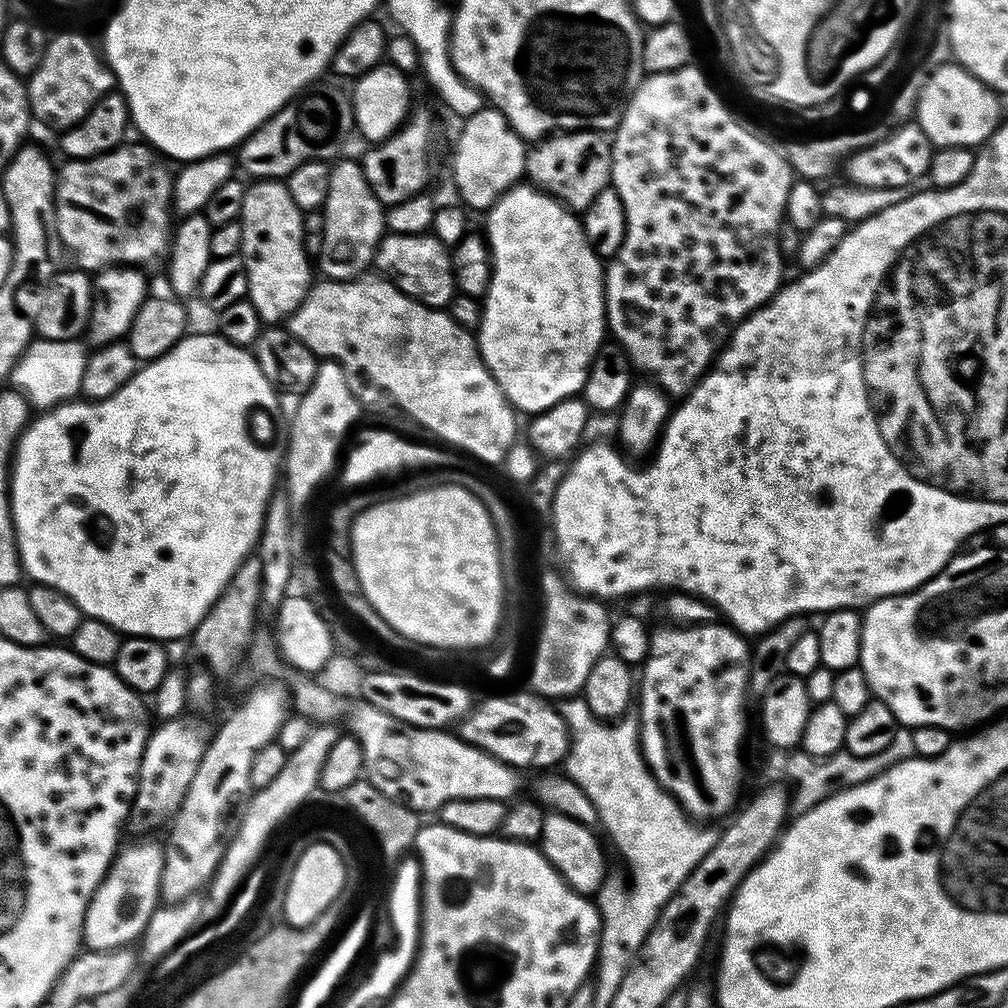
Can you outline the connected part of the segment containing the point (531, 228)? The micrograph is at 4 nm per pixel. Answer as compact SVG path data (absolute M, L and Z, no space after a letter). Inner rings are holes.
M571 211L564 216L512 216L512 220L486 220L486 230L491 277L482 296L478 351L517 413L545 412L550 406L575 397L583 389L588 367L605 343L605 265L589 243L583 223Z

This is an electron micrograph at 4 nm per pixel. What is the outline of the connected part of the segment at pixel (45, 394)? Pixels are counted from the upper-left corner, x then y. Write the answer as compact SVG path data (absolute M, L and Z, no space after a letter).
M79 339L31 341L8 375L9 382L12 382L11 387L21 392L29 405L36 410L47 410L75 397L72 395L77 395L78 392L76 382L82 378L82 370L85 369L88 357L87 350L80 343Z

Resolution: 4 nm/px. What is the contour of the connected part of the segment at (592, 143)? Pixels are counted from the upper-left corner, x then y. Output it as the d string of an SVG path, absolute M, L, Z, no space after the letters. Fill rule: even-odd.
M572 130L576 132L564 132L561 136L548 136L540 140L528 153L522 156L522 172L528 175L527 183L535 189L547 193L564 208L573 213L580 214L589 208L601 191L609 187L612 179L612 145L609 137L599 136L596 130Z

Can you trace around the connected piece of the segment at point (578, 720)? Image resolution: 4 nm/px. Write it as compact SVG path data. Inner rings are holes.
M572 698L558 706L560 716L568 727L570 743L569 750L562 764L565 775L578 784L586 795L594 802L600 819L599 827L608 831L614 847L620 851L628 872L632 875L632 885L627 888L620 880L605 879L600 887L599 897L604 897L611 904L599 905L600 910L600 939L598 955L594 965L594 980L600 984L617 986L626 976L633 960L644 946L644 940L656 925L665 904L683 889L684 881L699 866L706 854L715 846L717 833L712 833L711 827L699 828L687 816L685 805L673 798L663 785L659 784L648 768L644 759L643 749L639 743L639 721L631 716L625 717L621 723L622 732L607 730L607 726L594 715L589 704L583 698Z

